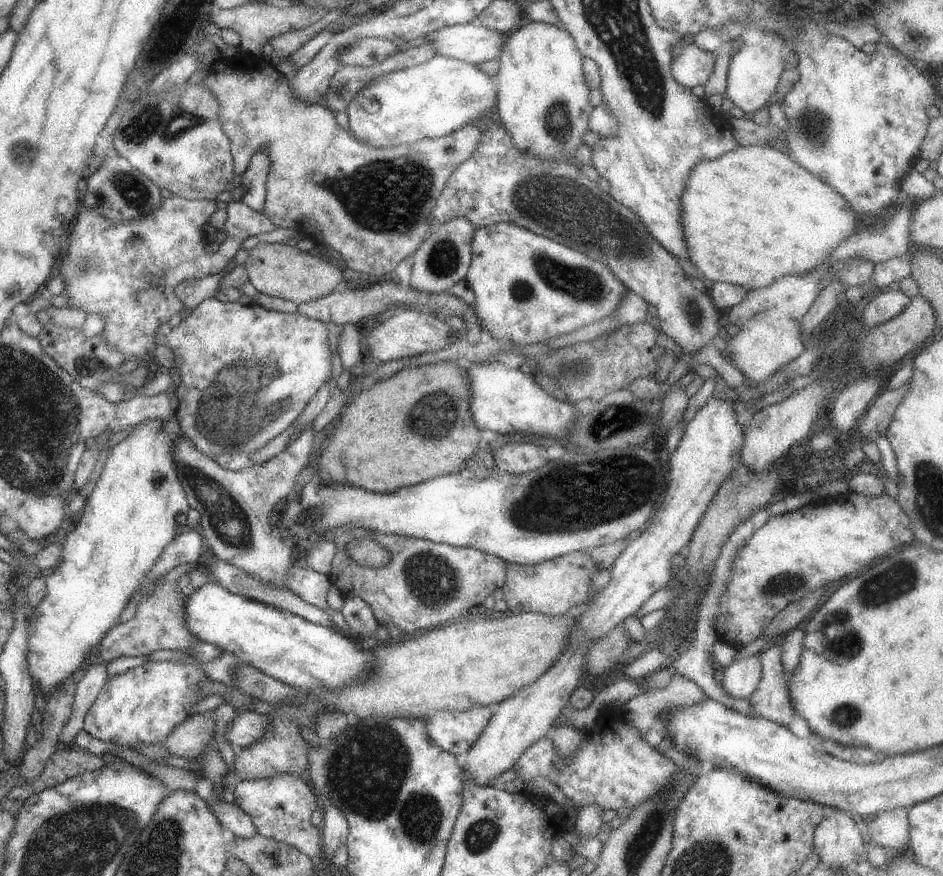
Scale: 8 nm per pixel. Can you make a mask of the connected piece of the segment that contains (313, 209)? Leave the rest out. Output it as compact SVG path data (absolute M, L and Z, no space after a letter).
M237 49L235 52L230 52L228 56L219 57L210 67L205 69L204 79L198 83L205 88L211 90L217 106L219 106L219 122L223 124L223 130L227 132L229 140L231 140L231 156L233 157L233 178L236 180L241 178L246 166L249 164L251 156L255 152L265 150L267 156L269 156L269 170L267 170L266 180L264 182L264 205L262 213L269 219L269 222L276 228L291 228L296 230L298 235L306 237L313 241L317 246L325 245L326 248L331 248L339 254L342 262L347 268L354 271L362 272L370 280L375 277L388 277L391 276L393 270L403 258L411 256L421 242L423 242L424 235L427 235L429 231L429 222L427 222L427 216L429 216L429 210L433 208L435 204L435 198L439 196L439 192L446 183L449 174L455 170L457 164L461 164L463 160L467 160L477 144L479 144L479 134L481 134L480 128L477 124L463 124L461 128L453 130L449 134L437 138L422 138L417 142L411 144L400 144L393 146L393 148L375 148L375 146L367 146L365 142L353 138L347 130L339 128L339 124L335 122L335 116L332 112L329 112L324 106L317 104L305 104L301 102L299 98L293 96L291 92L291 82L287 80L275 66L263 56L259 54L247 54Z

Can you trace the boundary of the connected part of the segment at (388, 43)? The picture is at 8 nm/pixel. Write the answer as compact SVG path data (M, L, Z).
M357 38L337 50L337 60L341 65L373 66L393 56L397 49L391 38Z

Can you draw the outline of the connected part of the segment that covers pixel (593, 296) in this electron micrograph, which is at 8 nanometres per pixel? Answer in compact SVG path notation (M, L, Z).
M496 222L491 226L477 227L471 236L470 251L470 263L464 280L475 296L475 321L481 329L497 340L525 344L547 342L563 334L571 334L613 314L615 306L625 294L623 283L609 272L605 264L591 260L589 256L574 248L510 222Z

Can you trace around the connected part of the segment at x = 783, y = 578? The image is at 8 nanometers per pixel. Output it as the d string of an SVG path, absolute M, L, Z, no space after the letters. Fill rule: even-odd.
M848 490L837 496L809 502L785 514L770 516L767 522L751 533L747 542L733 556L731 576L717 596L719 612L713 618L717 639L738 651L761 636L763 628L775 618L775 614L799 600L803 594L813 592L825 584L831 585L835 580L843 580L843 576L855 572L871 560L913 542L915 538L907 515L885 491L879 496L863 496Z

